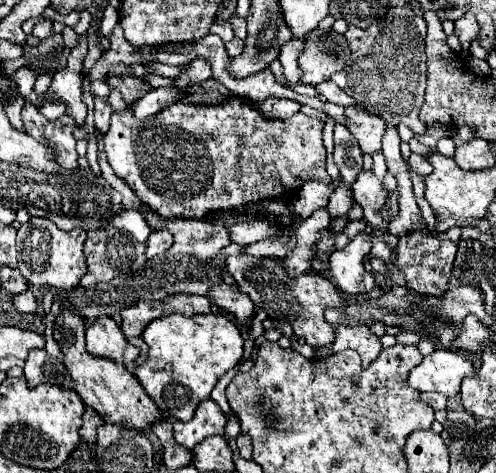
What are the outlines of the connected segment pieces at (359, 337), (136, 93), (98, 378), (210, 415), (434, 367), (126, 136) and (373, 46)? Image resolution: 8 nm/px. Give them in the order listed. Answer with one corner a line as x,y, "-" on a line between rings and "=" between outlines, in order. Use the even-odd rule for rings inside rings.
338,326
336,328
336,332
334,332
334,342
328,346
332,352
342,352
342,350
348,350
348,348
352,348
352,350
356,350
356,352
360,352
360,356
362,357
362,366
368,367
372,360
376,360
376,356
380,354
380,338
378,336
374,336
370,330
368,330
368,326
=
126,72
122,78
108,78
106,82
122,92
122,98
126,100
126,104
136,102
144,92
148,92
148,90
152,88
148,82
138,80
138,78
134,78
134,76
130,76
128,72
=
62,308
60,314
54,320
54,340
60,346
60,352
64,356
64,366
70,372
74,380
74,390
82,398
82,402
90,408
94,408
104,422
110,424
126,424
128,428
148,428
152,420
160,420
164,412
156,408
156,404
146,396
140,382
136,382
136,376
126,368
118,366
114,360
108,360
104,356
94,356
86,350
84,344
84,318
72,312
70,308
=
204,400
190,422
174,422
174,438
186,448
194,448
204,436
222,436
226,426
226,416
212,400
=
436,348
432,354
412,368
408,384
420,392
440,392
444,396
456,396
460,382
466,376
474,376
474,366
460,354
444,348
=
232,96
220,104
184,104
178,100
144,120
138,120
132,108
118,110
112,114
102,142
116,176
124,178
160,218
206,218
212,212
242,210
266,198
292,196
306,180
328,184
322,130
324,122
318,118
296,112
286,120
270,120
248,100
=
392,8
392,12
370,28
348,26
350,36
346,36
352,56
342,72
332,76
348,96
368,108
374,116
380,116
386,124
398,126
406,124
414,134
424,134
426,126
418,120
420,106
424,102
426,88
426,20
418,16
412,8

